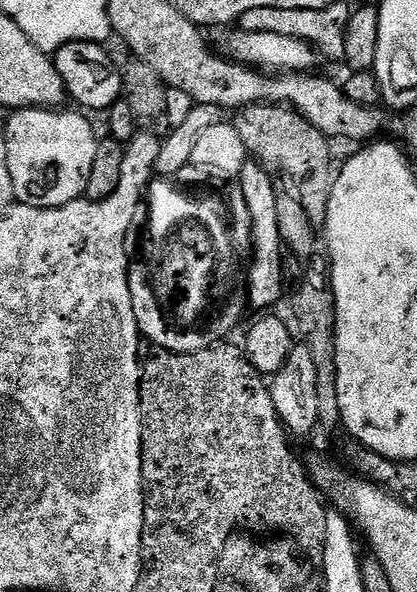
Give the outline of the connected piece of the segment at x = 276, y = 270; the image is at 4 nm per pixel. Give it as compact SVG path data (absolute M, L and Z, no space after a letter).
M247 159L244 167L236 175L237 192L247 201L251 212L253 241L252 258L254 262L248 270L248 301L254 304L258 311L266 311L269 305L274 305L282 297L282 253L284 242L278 230L278 212L276 211L276 193L272 187L272 179L268 171L253 159Z

